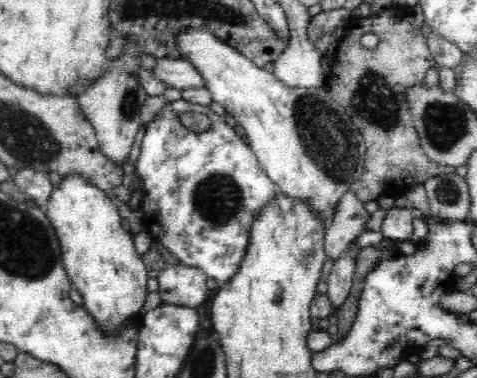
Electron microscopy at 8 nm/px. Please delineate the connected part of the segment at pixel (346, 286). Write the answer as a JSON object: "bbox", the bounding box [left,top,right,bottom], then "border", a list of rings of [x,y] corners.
{"bbox":[326,242,360,312],"border":[[[354,242],[352,249],[345,251],[342,258],[333,263],[326,281],[328,286],[326,293],[333,305],[334,312],[348,300],[355,272],[355,256],[360,249]]]}

